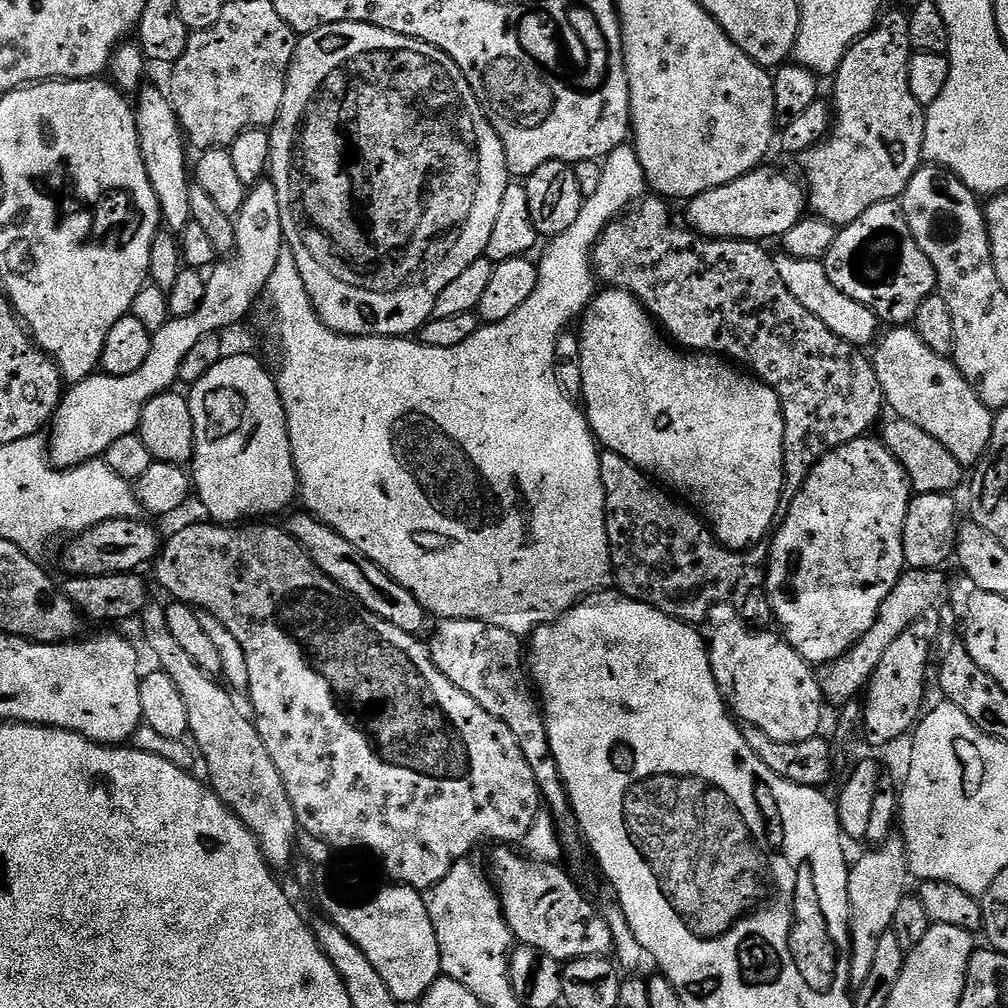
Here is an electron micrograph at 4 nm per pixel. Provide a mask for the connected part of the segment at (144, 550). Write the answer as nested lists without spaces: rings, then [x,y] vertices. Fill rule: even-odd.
[[[140,518],[107,520],[94,525],[89,532],[82,532],[79,536],[69,539],[67,541],[68,549],[64,552],[64,564],[69,568],[69,573],[72,576],[105,576],[119,572],[132,574],[140,570],[143,564],[151,565],[162,547],[162,536],[159,536],[150,525],[143,524],[142,521],[143,519]]]

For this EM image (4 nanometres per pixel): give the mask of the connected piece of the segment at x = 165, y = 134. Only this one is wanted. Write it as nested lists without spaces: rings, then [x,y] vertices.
[[[141,87],[134,96],[138,146],[142,150],[142,162],[146,166],[150,186],[154,186],[154,198],[158,198],[163,223],[167,231],[179,234],[183,232],[187,224],[192,223],[190,190],[194,186],[190,181],[189,149],[186,147],[186,137],[180,128],[178,118],[174,114],[174,106],[169,102],[165,89],[148,87]]]

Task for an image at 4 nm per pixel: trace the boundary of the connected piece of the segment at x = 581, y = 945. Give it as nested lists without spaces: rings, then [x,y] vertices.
[[[496,846],[491,850],[493,852],[490,879],[495,887],[496,895],[500,898],[500,910],[504,914],[504,921],[508,923],[508,929],[520,944],[534,946],[545,956],[561,962],[591,956],[607,957],[613,951],[612,931],[603,911],[599,907],[595,908],[580,893],[579,886],[559,868],[561,866],[559,863],[534,860],[519,851],[516,853],[516,850],[508,846]]]

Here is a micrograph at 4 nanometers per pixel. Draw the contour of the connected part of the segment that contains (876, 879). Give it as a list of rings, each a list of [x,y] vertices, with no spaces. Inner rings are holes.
[[[893,834],[882,843],[869,847],[869,852],[860,861],[848,869],[848,897],[850,898],[850,922],[852,934],[852,984],[866,982],[876,957],[878,942],[882,934],[892,931],[894,914],[898,911],[898,902],[909,891],[908,851],[903,835]]]

